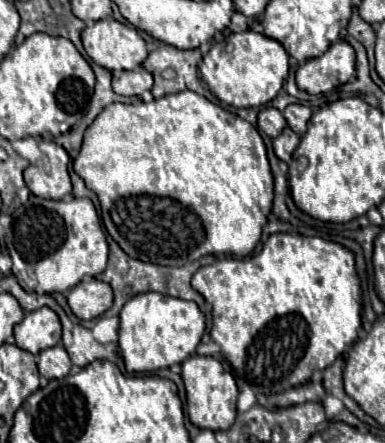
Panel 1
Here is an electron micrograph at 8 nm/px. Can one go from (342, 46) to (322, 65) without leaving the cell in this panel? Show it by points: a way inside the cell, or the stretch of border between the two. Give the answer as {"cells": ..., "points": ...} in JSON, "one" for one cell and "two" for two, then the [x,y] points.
{"cells":"one","points":[[331,55]]}

